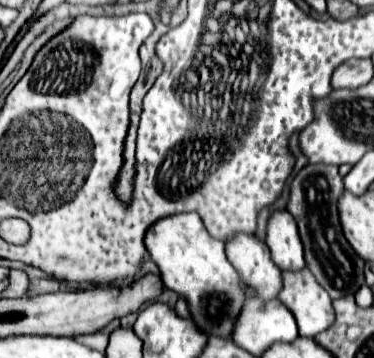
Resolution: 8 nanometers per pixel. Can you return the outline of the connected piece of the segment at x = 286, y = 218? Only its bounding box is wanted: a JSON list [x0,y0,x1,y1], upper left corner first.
[265,212,307,272]

